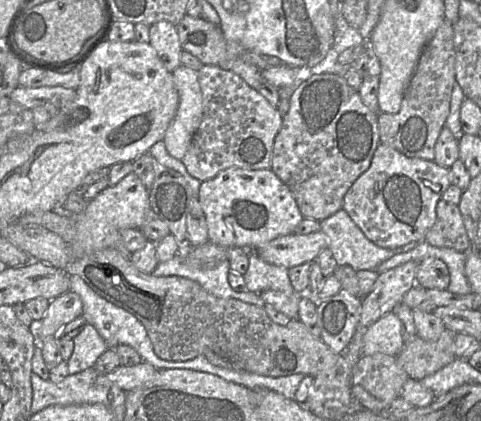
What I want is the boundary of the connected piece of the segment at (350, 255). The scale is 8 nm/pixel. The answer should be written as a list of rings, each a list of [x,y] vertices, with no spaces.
[[[343,209],[338,210],[332,216],[320,221],[320,230],[328,236],[328,249],[338,265],[348,265],[354,271],[374,270],[382,262],[390,259],[396,254],[410,251],[417,243],[409,243],[395,249],[386,249],[371,242],[353,222]]]

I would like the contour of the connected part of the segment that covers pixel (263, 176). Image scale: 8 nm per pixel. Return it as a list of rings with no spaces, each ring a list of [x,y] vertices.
[[[225,169],[201,183],[198,199],[205,214],[209,241],[223,248],[256,250],[280,236],[294,234],[304,219],[292,192],[271,169]]]

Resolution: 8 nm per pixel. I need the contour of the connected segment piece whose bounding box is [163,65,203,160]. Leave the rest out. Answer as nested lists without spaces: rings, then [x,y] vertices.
[[[180,65],[172,74],[179,95],[179,104],[163,141],[168,153],[181,160],[202,121],[203,99],[198,71]]]

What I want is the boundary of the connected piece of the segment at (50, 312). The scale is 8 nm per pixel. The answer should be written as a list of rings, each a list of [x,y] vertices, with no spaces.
[[[68,291],[50,300],[44,317],[34,327],[37,338],[56,336],[63,326],[81,316],[82,312],[82,300],[74,292]]]

